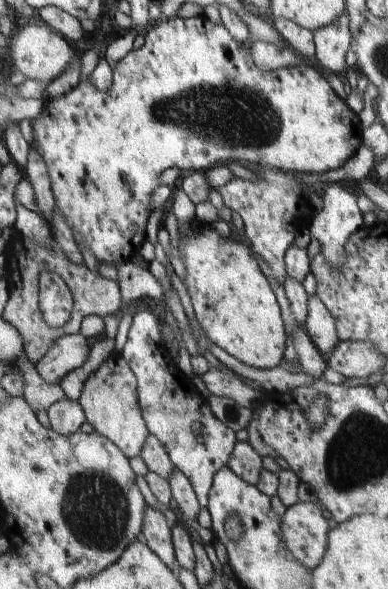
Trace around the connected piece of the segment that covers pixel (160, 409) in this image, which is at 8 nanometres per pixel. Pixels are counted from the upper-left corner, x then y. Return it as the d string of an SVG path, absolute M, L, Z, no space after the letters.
M142 311L133 316L121 354L136 373L140 406L148 430L163 442L171 461L189 477L200 504L207 508L216 473L232 459L238 442L236 431L214 414L209 398L201 395L192 379L182 374L165 343L163 327L153 315Z

